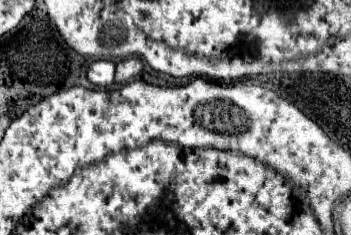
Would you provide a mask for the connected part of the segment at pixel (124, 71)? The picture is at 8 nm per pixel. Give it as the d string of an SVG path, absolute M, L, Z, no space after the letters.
M126 58L116 64L116 78L114 80L118 84L124 84L124 82L130 82L136 76L140 76L140 72L142 72L142 60L140 58Z

